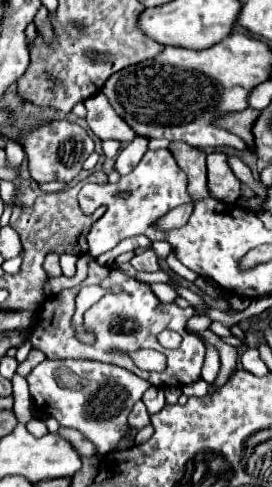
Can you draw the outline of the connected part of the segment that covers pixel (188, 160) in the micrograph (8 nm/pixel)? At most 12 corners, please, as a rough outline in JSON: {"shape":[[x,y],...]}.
{"shape":[[171,142],[169,150],[189,178],[189,196],[209,198],[205,152]]}

